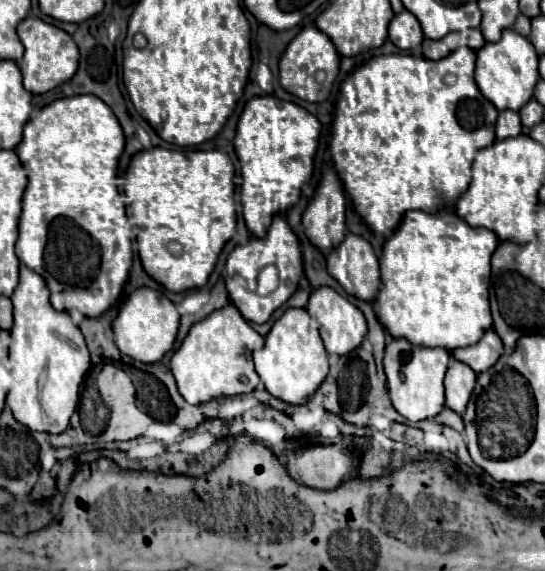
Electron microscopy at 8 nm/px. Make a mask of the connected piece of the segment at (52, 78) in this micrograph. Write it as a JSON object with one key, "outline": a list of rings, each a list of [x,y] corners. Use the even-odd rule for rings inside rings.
{"outline":[[[26,17],[18,25],[18,37],[26,49],[18,67],[24,77],[24,87],[30,93],[34,93],[34,95],[48,93],[50,89],[54,89],[74,77],[80,55],[78,55],[78,47],[74,43],[74,39],[66,31],[62,31],[50,23],[44,23],[38,17]]]}

